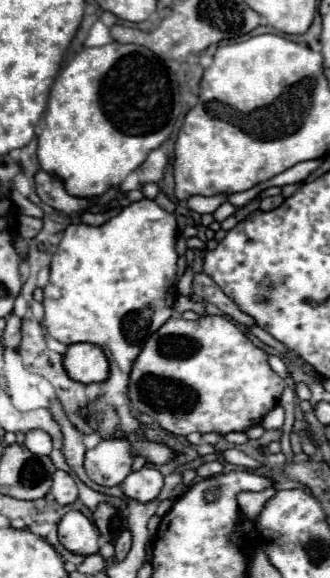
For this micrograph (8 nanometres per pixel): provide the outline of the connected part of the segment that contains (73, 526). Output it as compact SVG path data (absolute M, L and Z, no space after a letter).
M68 512L58 524L58 540L60 544L80 556L90 556L98 552L98 530L82 512Z

